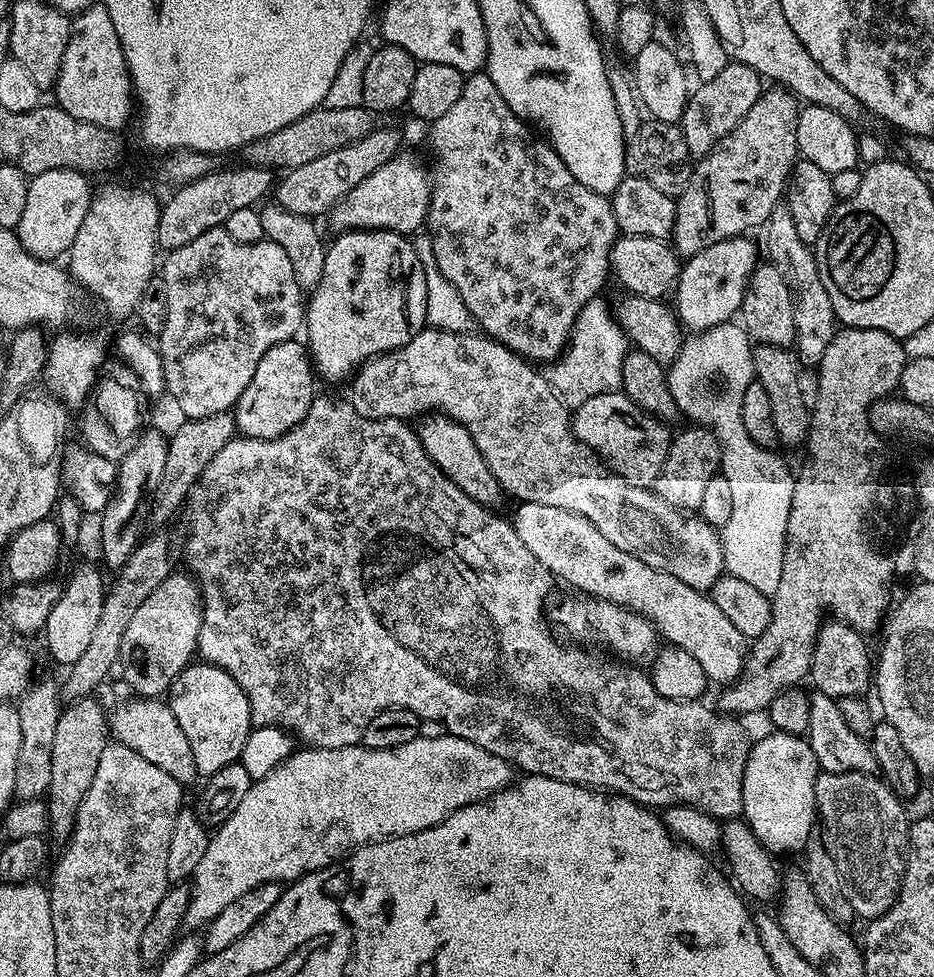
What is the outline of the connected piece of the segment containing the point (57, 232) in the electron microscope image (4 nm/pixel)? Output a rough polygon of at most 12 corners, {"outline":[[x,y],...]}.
{"outline":[[85,173],[29,179],[14,231],[34,258],[72,247],[94,195]]}

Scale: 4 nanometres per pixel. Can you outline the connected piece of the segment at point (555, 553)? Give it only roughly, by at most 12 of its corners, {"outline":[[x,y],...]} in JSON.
{"outline":[[524,501],[515,533],[555,579],[646,617],[711,683],[747,637],[707,593],[584,515]]}

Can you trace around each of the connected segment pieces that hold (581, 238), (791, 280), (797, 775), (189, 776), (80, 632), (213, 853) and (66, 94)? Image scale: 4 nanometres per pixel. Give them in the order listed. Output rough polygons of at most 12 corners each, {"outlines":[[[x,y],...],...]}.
{"outlines":[[[487,74],[431,121],[426,232],[473,321],[559,360],[611,199]],[[786,206],[766,225],[767,259],[792,291],[795,351],[819,365],[838,328],[815,251]],[[769,731],[748,749],[742,819],[773,854],[817,827],[814,750]],[[131,698],[110,736],[181,786],[198,780],[194,750],[160,698]],[[80,564],[42,629],[63,666],[82,658],[98,626],[106,580]],[[451,734],[301,747],[253,780],[184,928],[513,780]],[[103,3],[75,13],[54,85],[70,118],[120,130],[134,112]]]}

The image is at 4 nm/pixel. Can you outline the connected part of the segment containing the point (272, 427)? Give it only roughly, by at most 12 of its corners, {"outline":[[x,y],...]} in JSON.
{"outline":[[270,346],[234,409],[239,435],[278,438],[318,395],[307,347]]}

